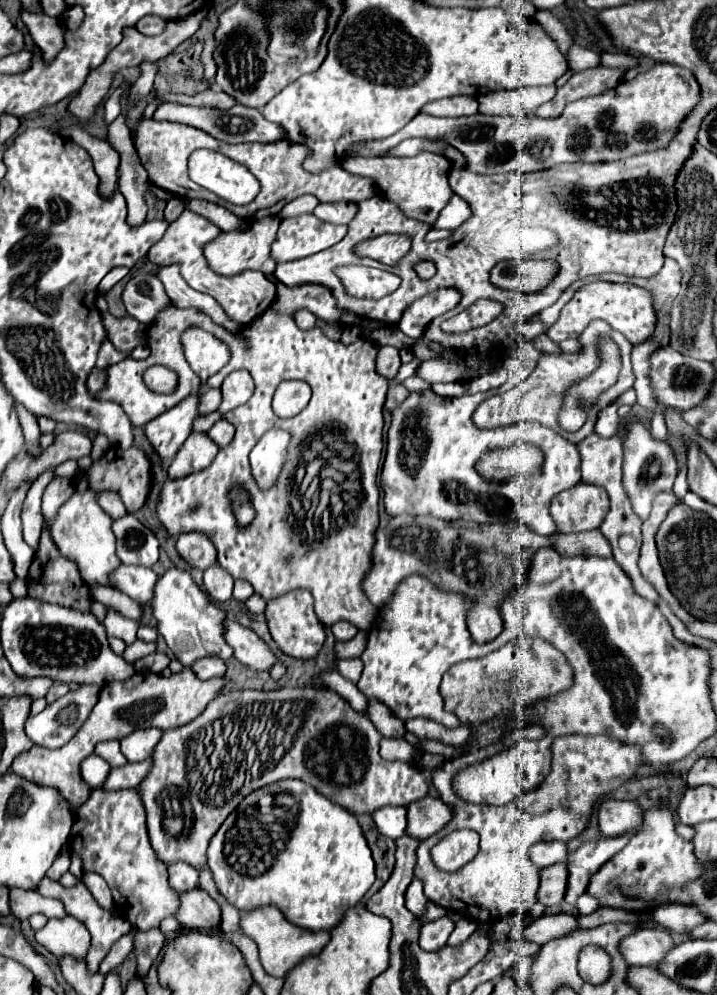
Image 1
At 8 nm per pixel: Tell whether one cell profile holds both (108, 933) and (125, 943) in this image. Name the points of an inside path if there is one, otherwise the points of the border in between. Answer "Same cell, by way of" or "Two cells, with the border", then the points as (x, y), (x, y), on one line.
Two cells, with the border (99, 973), (99, 966), (113, 947), (113, 944), (121, 936), (127, 935), (133, 930)

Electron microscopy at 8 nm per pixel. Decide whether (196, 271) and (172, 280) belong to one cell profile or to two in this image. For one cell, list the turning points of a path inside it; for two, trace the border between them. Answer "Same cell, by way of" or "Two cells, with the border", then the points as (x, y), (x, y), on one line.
Two cells, with the border (160, 267), (178, 264), (183, 278), (195, 290), (215, 298), (219, 302), (220, 307), (223, 307), (223, 310), (226, 310), (229, 315)

